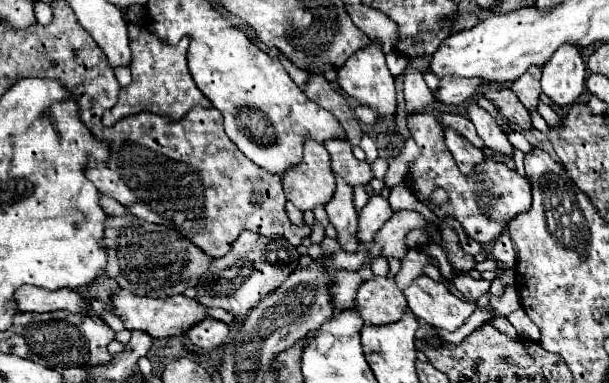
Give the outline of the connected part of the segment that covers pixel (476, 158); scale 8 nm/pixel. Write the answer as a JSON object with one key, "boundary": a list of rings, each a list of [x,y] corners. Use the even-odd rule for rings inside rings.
{"boundary":[[[446,129],[444,131],[444,139],[446,139],[446,147],[448,151],[454,155],[454,161],[458,165],[458,169],[466,175],[472,177],[478,169],[478,165],[484,163],[484,153],[480,149],[476,149],[472,143],[468,143],[462,135],[458,135],[456,131]]]}

